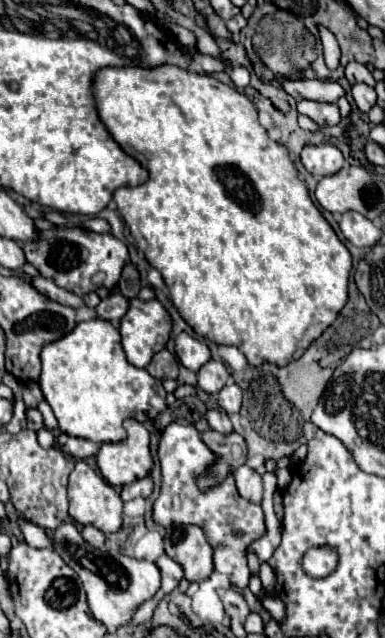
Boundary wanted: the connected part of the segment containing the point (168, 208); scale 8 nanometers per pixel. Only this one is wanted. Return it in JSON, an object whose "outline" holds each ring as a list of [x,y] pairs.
{"outline":[[[168,64],[152,68],[152,70],[102,68],[94,78],[94,92],[98,100],[100,120],[104,122],[112,138],[120,144],[120,148],[126,154],[134,156],[150,172],[150,178],[146,184],[136,186],[136,188],[128,188],[128,186],[118,188],[114,192],[114,202],[124,222],[128,224],[138,250],[142,250],[150,266],[162,274],[168,286],[168,292],[170,292],[170,300],[176,306],[178,314],[184,318],[184,322],[196,334],[202,334],[206,340],[214,344],[236,346],[246,356],[250,366],[260,366],[264,362],[286,366],[292,360],[298,360],[306,352],[306,348],[322,336],[322,332],[336,320],[340,310],[346,306],[352,256],[348,248],[338,240],[336,232],[326,222],[326,218],[320,214],[320,210],[312,204],[306,184],[298,180],[298,172],[288,156],[288,150],[282,144],[270,140],[266,128],[258,124],[256,106],[236,88],[226,86],[208,74],[194,74],[194,72],[182,70],[178,66],[168,66]]]}

